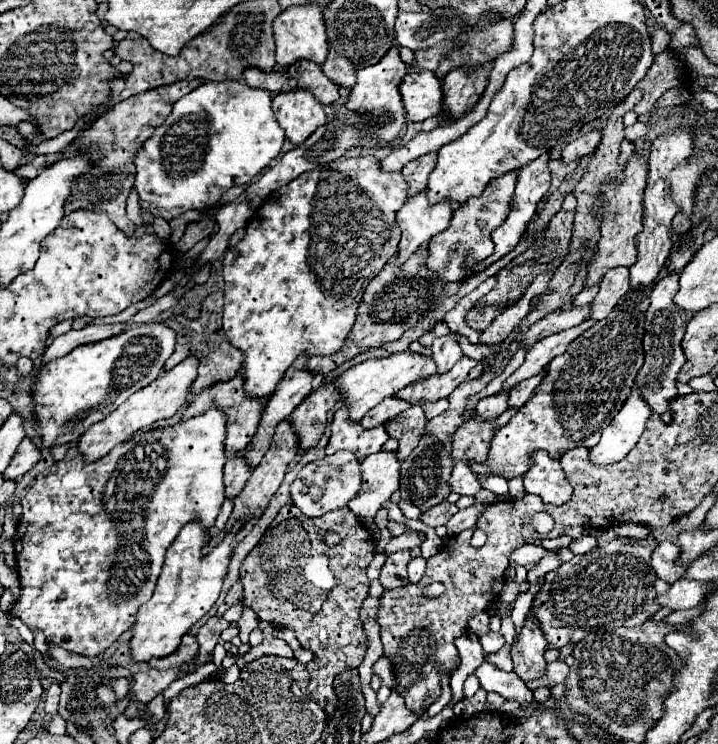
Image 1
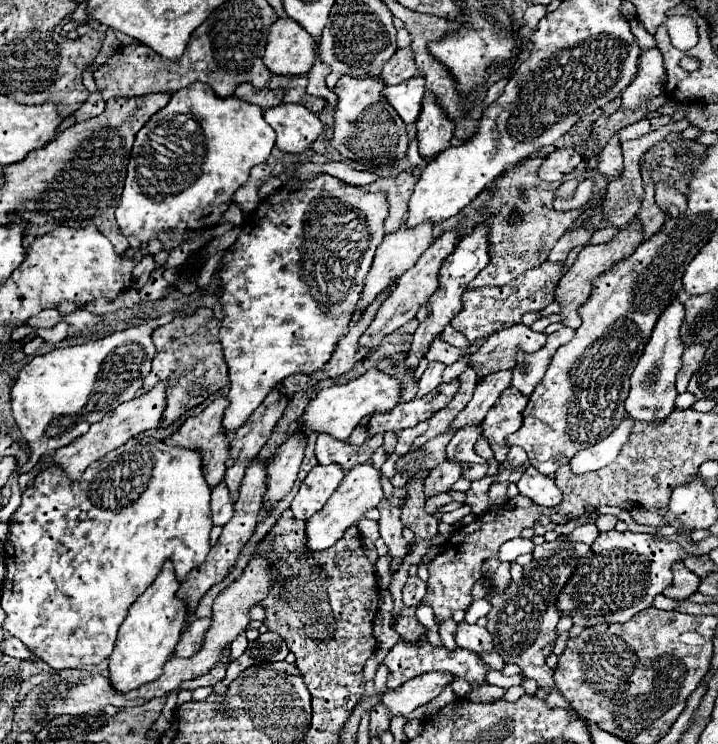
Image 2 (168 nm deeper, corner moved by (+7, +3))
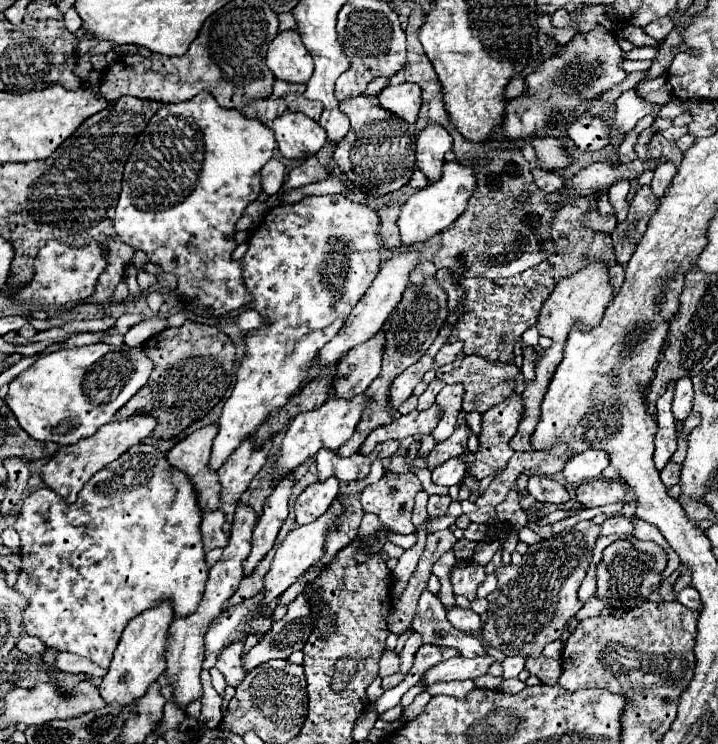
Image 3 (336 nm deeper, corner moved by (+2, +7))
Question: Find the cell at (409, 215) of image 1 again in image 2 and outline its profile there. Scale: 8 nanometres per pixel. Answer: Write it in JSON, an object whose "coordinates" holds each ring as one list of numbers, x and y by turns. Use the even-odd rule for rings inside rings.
{"coordinates":[[426,222,418,228,406,228,406,224,402,224,396,232,390,232,384,236,384,242,378,246,376,250,376,256,374,256,374,264,370,268,370,274,366,276,366,284,364,284,364,290,362,290,362,296,360,296,360,302,356,306,356,312,362,312,382,290,386,290,390,286,390,282,394,278,400,278,408,268,412,268,416,264,416,260,420,258,420,254,432,244,434,240,434,224]]}

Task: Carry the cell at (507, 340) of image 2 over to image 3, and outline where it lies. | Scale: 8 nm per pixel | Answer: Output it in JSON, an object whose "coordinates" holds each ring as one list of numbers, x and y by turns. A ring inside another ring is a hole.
{"coordinates":[[463,356,463,358,457,358,453,364,439,368,435,378,439,378,445,384,463,384,465,386,465,394,463,394,465,412,483,414,513,394,515,376,517,376,517,366,513,364,501,364,501,362,495,364,495,362,483,360,481,356]]}

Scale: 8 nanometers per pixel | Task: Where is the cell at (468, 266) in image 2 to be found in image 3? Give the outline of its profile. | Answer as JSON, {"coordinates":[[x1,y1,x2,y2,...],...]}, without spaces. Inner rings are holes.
{"coordinates":[[443,326,443,328,439,330,439,336,435,338,435,342,431,344,431,348,423,354,423,358,421,358,417,364,409,366,403,374,399,374,399,378,393,382,391,396,389,396,393,408,399,408,399,406,411,396,413,388,423,380,423,374,433,366,433,358,435,358,435,354,439,352,439,348,447,342,449,334,451,334,451,326]]}

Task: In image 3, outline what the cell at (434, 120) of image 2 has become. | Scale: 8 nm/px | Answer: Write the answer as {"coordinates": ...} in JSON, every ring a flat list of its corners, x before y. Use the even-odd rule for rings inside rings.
{"coordinates":[[429,124,417,138,417,166,427,180,437,180,445,162,445,154,451,150,451,136,439,124]]}

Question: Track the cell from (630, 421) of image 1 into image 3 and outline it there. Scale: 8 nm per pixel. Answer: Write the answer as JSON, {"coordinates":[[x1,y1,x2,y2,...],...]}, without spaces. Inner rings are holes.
{"coordinates":[[587,450,573,456,565,468,563,478,567,484,583,484,589,478,597,478,609,466,609,456,603,450]]}

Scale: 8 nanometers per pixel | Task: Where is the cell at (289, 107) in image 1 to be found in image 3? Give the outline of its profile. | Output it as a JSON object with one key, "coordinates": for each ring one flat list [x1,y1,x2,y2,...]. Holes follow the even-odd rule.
{"coordinates":[[285,112,277,120,273,120,273,132,279,152,285,158,293,160,315,156,327,140,323,128,315,120,299,112]]}

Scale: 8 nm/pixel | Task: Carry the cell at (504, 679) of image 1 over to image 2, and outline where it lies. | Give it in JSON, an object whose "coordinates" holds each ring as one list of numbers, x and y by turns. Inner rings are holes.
{"coordinates":[[398,642,384,658,382,662,386,668,388,668,388,688,398,688,400,684,404,684,406,680,414,678,414,676,420,676,424,672,432,672,432,670,438,670,438,672,450,672,454,676,460,676,464,680,468,680,470,684,486,684,486,674,490,672,490,668,486,668,486,664,482,664,482,658,470,650,464,650,464,648,456,648,454,652,448,652,444,646,436,648,428,642,418,642,418,644,406,644,406,642]]}

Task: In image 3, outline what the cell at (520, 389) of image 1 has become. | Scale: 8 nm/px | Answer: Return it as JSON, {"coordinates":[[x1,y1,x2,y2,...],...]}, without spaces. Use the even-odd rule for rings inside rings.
{"coordinates":[[511,394,507,400,503,400,503,404,497,404,495,408,487,410,481,416,481,434,477,436,479,438,479,450,475,454,465,454,465,458,469,458,465,476,473,476,475,480,483,480,485,476,491,476,493,472,505,468,505,464,513,456,513,450,509,448,509,440,517,432,517,426,521,422,521,412,523,412,521,396,519,394]]}

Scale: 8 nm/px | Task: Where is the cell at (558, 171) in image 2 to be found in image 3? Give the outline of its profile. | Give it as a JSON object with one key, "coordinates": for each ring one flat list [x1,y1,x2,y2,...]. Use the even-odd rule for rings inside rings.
{"coordinates":[[531,168,531,174,533,174,535,184,537,184,545,194,559,190,559,188,563,186,563,182,565,182,565,180,559,176,559,172,545,172,545,170,541,170,541,168]]}

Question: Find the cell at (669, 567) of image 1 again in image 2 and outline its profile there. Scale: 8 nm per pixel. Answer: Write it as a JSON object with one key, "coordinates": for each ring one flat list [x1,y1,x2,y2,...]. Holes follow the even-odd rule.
{"coordinates":[[682,562,674,564,674,580,668,588,664,588,664,596,674,598,674,600,682,600,688,598,692,592,696,592,700,578,690,572]]}

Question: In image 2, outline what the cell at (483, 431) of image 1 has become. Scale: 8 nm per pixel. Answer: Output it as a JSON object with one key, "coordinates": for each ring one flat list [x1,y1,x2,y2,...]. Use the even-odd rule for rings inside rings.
{"coordinates":[[446,458,444,462,440,462,436,468,430,470,428,478,426,478,426,496,434,496,440,492,446,492,448,488,452,488,452,484,462,476,464,472,464,464,454,464,454,460]]}

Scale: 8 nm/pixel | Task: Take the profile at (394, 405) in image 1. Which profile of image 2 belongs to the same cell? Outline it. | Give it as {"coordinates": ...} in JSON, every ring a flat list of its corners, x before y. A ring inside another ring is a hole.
{"coordinates":[[366,420,362,422,362,424,358,424,358,428,350,434,350,438,348,438,348,442,350,444,356,444,356,446,360,446,368,436,366,436,366,432,368,432,368,424,366,424]]}

